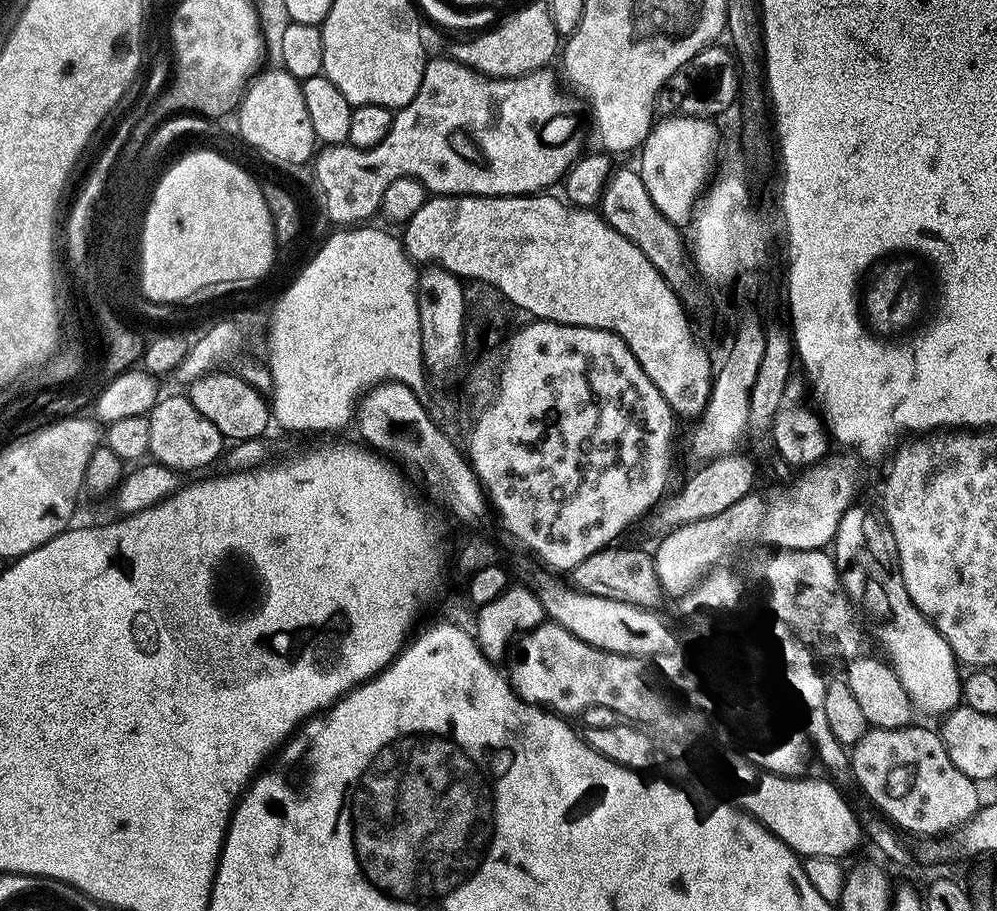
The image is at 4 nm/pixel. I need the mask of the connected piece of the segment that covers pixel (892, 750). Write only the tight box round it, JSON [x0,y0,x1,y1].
[850,728,981,838]

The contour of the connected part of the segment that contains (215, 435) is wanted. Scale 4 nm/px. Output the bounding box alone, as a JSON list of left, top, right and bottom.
[147,395,226,474]

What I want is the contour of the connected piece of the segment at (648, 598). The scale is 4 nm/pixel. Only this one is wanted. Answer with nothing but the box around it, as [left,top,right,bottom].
[570,547,664,609]

